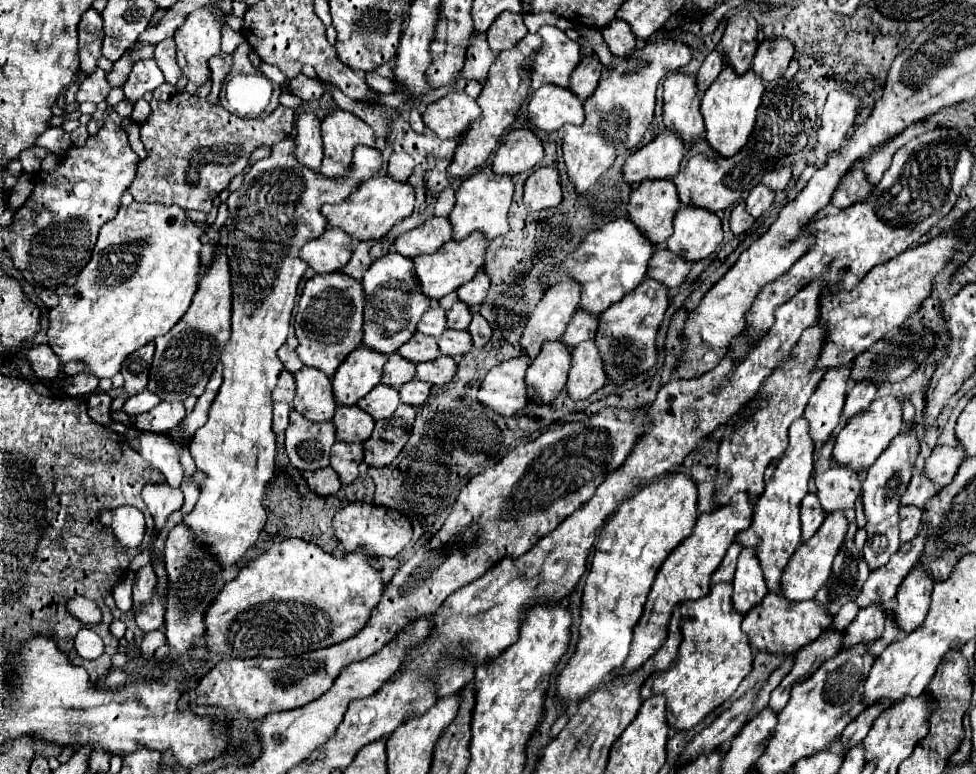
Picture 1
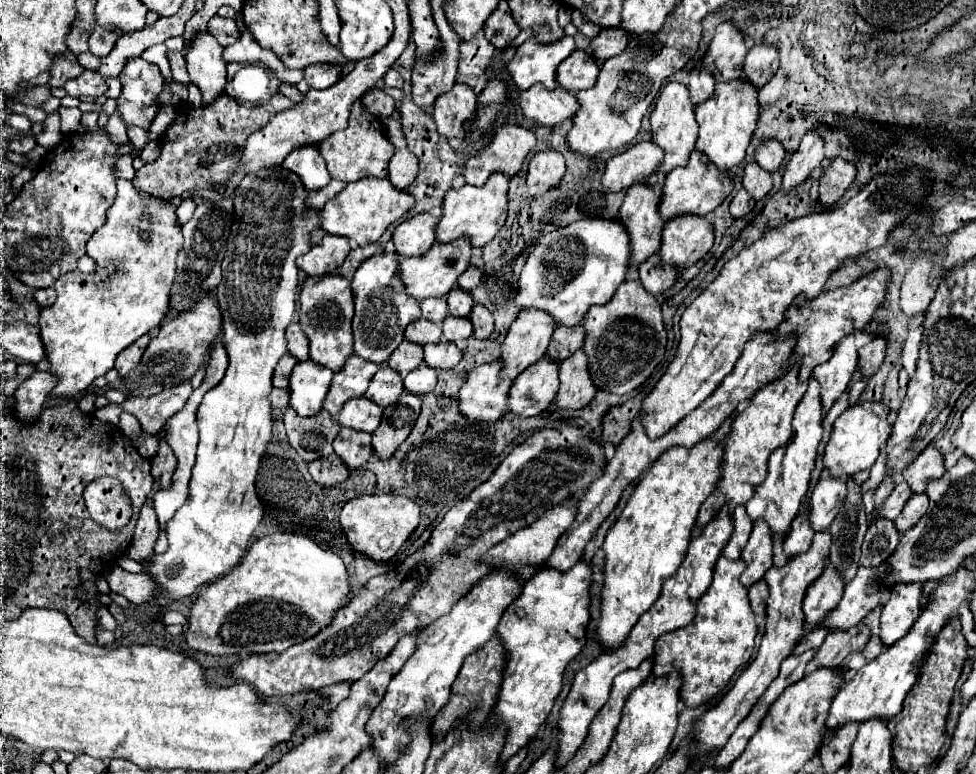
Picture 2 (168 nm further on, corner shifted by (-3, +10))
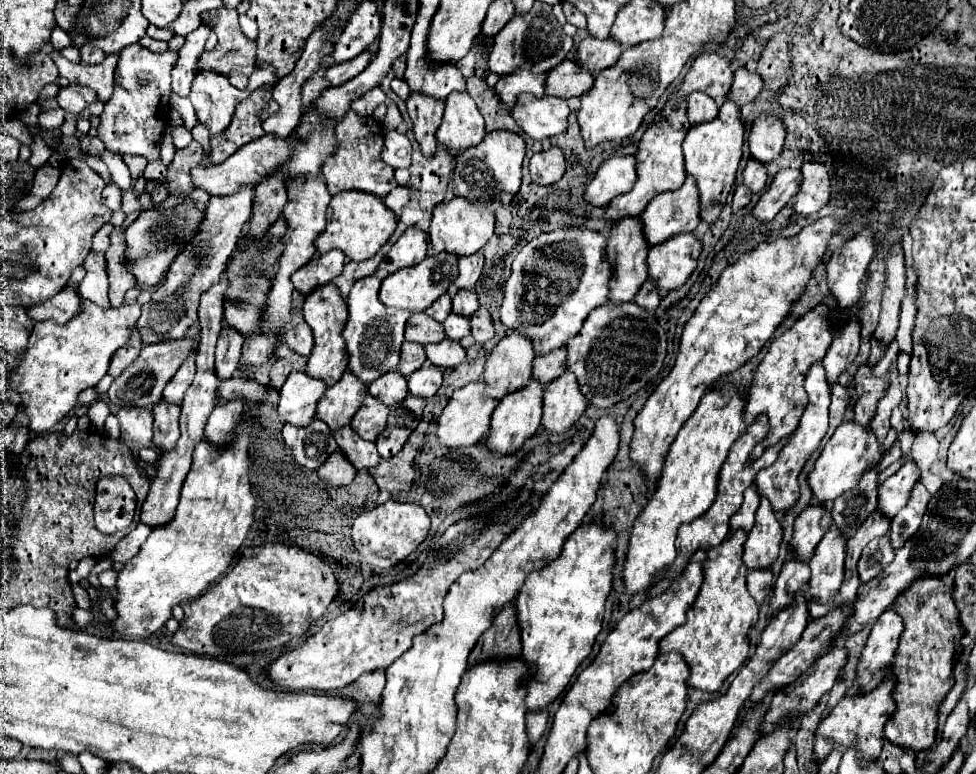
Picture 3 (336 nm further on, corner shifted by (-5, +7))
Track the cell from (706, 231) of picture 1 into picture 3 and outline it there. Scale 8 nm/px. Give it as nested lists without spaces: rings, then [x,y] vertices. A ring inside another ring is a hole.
[[[683,233],[683,237],[673,237],[663,245],[655,245],[647,255],[649,279],[655,281],[661,293],[679,289],[695,271],[699,253],[701,241],[693,233]]]

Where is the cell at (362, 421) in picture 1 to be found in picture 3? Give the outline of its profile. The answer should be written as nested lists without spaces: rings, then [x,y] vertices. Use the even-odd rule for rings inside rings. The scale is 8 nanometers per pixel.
[[[367,395],[365,403],[357,411],[357,415],[353,417],[351,427],[365,441],[375,441],[381,435],[381,431],[387,427],[387,417],[389,417],[389,407],[385,407],[375,397]]]

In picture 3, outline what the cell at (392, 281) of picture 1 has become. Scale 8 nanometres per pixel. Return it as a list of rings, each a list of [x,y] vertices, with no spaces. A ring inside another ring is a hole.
[[[365,277],[359,279],[353,285],[353,291],[347,297],[347,307],[349,307],[349,317],[343,329],[343,339],[347,343],[347,353],[349,353],[349,373],[353,373],[361,383],[371,385],[377,377],[383,373],[395,371],[399,363],[399,349],[405,333],[405,323],[411,317],[411,313],[403,313],[403,309],[387,309],[379,301],[379,279],[377,277]]]

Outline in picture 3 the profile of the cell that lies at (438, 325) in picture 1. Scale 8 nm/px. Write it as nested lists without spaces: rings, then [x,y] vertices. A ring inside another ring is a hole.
[[[445,293],[443,297],[439,297],[439,301],[435,301],[435,305],[431,305],[431,309],[427,309],[427,313],[435,317],[435,321],[443,323],[445,317],[451,313],[451,297]]]

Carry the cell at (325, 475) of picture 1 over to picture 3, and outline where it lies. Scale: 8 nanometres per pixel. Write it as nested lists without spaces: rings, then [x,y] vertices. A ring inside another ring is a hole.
[[[337,449],[327,457],[327,461],[319,467],[319,479],[329,485],[349,485],[357,475],[357,469],[349,463],[349,459]]]

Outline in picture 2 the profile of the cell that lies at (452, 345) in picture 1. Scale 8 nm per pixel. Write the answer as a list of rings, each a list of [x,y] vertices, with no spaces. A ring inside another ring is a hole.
[[[447,316],[443,322],[443,338],[449,342],[457,342],[457,340],[467,340],[473,336],[473,326],[469,322],[469,318],[453,318]]]

